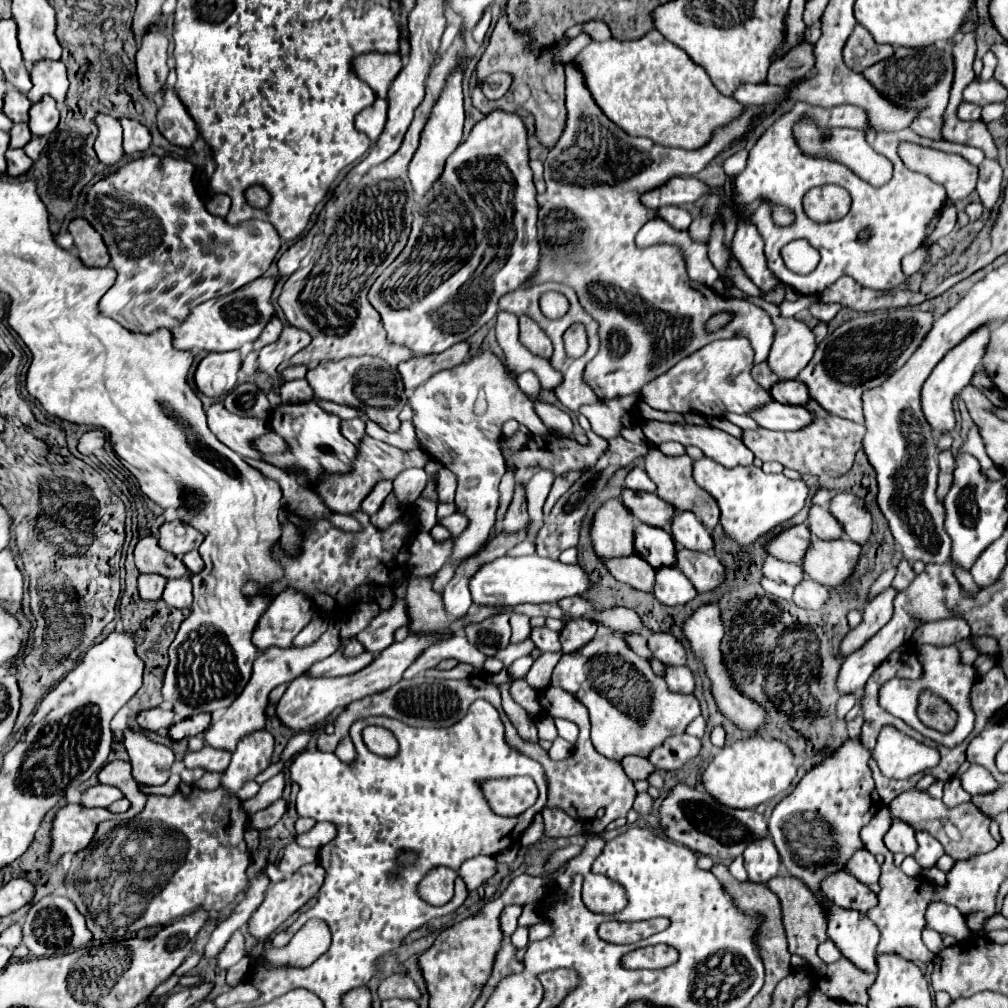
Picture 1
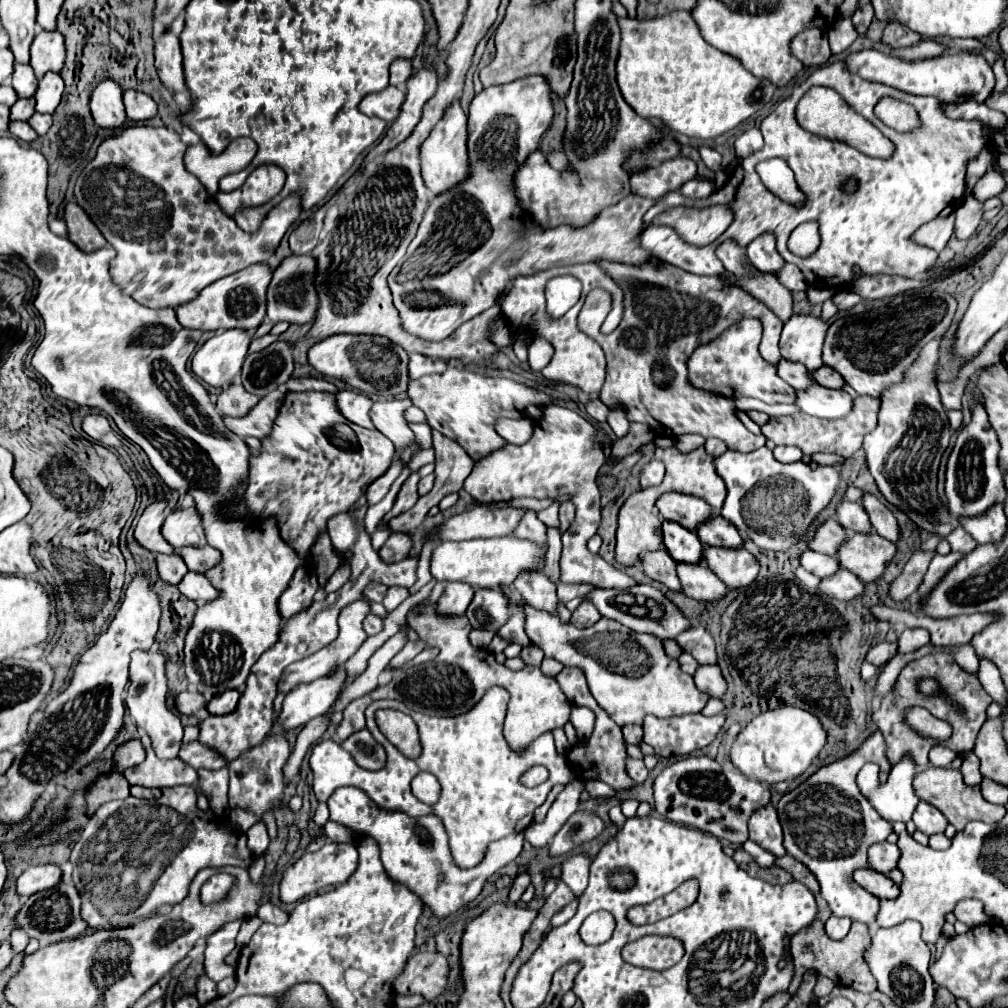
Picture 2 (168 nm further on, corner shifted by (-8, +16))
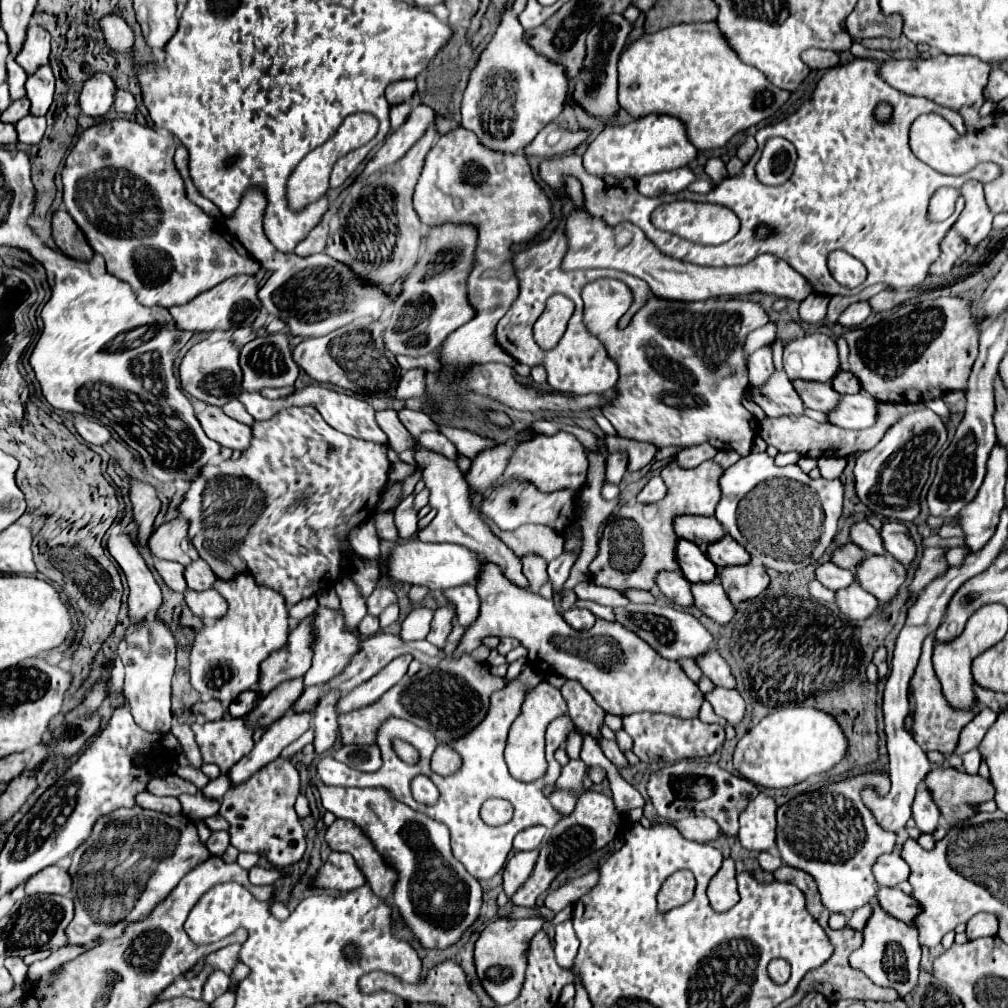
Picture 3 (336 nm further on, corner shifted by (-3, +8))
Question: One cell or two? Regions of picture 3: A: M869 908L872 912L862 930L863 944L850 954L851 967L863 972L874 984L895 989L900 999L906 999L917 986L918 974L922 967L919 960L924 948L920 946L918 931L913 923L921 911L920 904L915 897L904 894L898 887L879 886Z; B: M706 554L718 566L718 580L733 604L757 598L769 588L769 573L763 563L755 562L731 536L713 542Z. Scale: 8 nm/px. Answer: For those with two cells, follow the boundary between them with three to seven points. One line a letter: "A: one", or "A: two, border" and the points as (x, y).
A: two, border (875, 898), (891, 915), (913, 926)
B: two, border (753, 560), (746, 564), (728, 565), (719, 569)

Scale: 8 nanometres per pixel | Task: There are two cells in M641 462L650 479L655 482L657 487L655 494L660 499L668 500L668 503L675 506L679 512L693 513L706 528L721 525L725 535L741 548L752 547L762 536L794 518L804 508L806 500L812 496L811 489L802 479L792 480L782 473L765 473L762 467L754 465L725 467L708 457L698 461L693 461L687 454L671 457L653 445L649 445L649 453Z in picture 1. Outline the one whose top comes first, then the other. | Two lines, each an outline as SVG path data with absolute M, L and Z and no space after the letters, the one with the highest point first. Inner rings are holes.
M649 445L649 453L641 460L643 467L650 479L655 482L660 499L668 500L679 512L691 512L699 518L706 528L714 528L719 525L719 507L711 494L705 492L693 477L693 460L687 454L671 457L665 455L659 447Z
M705 457L693 461L693 477L698 486L711 494L719 507L719 525L741 548L752 547L762 536L794 518L811 498L811 489L802 479L792 480L782 473L765 473L762 467L725 467Z

